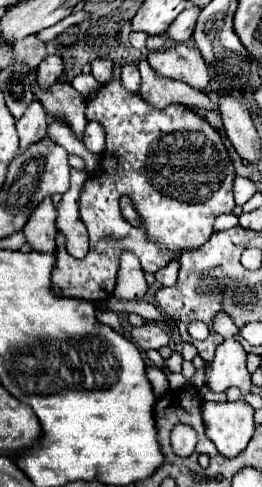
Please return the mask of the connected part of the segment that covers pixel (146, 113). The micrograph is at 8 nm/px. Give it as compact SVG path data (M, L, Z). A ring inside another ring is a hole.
M112 78L110 82L106 82L104 86L100 86L94 94L90 94L90 96L86 98L86 120L96 120L96 122L100 122L100 124L104 126L104 130L106 130L106 150L104 150L104 154L100 156L100 172L98 172L98 174L92 174L92 176L86 180L84 190L82 190L82 194L80 194L80 218L82 218L82 222L84 222L86 228L88 228L90 252L86 254L86 258L76 260L76 258L72 258L72 256L66 252L66 238L58 236L58 238L56 238L56 266L54 266L54 270L52 270L52 290L56 290L56 294L58 294L58 296L64 296L64 298L80 298L80 300L90 300L90 302L102 302L102 300L110 298L112 292L114 292L116 272L118 272L118 258L120 258L120 254L122 254L124 250L134 252L134 254L140 258L142 268L144 268L146 272L150 272L150 274L156 274L160 268L164 268L164 266L166 266L174 256L178 256L180 252L186 252L186 250L192 250L192 248L200 248L200 246L212 236L212 224L214 224L216 216L226 214L226 212L232 212L232 208L236 206L236 204L234 204L234 196L232 196L232 184L234 184L236 172L234 172L234 164L232 164L232 160L230 160L230 156L228 156L228 150L226 150L226 146L224 146L220 134L218 134L210 124L206 124L202 118L198 118L196 114L192 114L192 110L188 110L188 108L182 106L182 104L170 104L170 106L166 106L166 108L162 108L162 110L152 108L148 102L144 102L144 98L142 98L140 94L128 92L128 90L122 86L120 78ZM124 194L132 196L134 208L136 208L136 212L138 212L140 218L142 218L142 224L138 227L134 227L126 222L121 215L120 199Z

